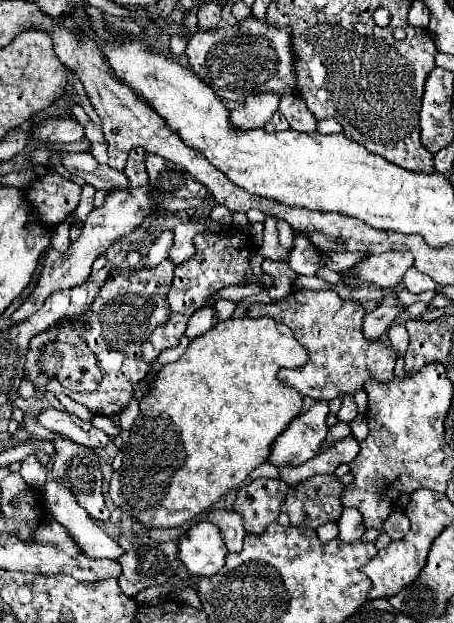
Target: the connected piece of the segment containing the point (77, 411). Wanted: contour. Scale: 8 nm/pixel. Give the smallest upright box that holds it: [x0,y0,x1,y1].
[56,394,96,420]

